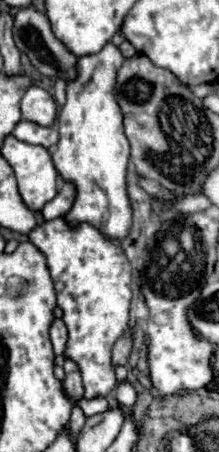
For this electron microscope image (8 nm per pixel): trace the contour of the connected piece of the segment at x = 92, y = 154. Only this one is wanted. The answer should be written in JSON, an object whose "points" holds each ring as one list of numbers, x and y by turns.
{"points":[[107,43,99,53,79,57,79,77,67,83,67,103,59,111,59,143,53,163,59,177,75,185,75,201,65,215,69,227,89,223,107,239,121,241,131,233,131,201,127,195,129,141,123,133,123,113,113,97,115,77,123,65,121,51]]}

